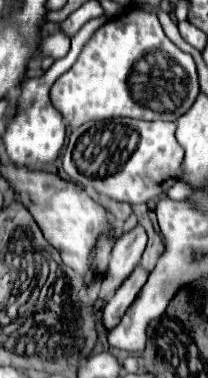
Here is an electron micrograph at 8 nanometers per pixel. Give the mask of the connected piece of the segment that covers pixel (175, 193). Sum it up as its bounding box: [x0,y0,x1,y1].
[168,180,192,200]

